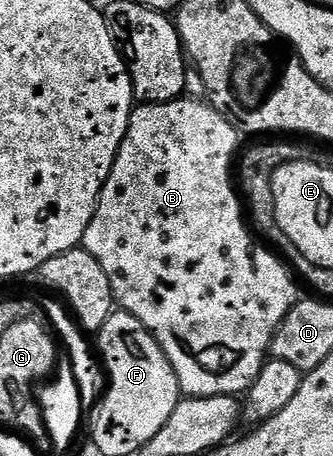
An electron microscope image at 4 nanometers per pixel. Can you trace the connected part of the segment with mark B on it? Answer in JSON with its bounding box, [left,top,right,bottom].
[81,98,297,396]

